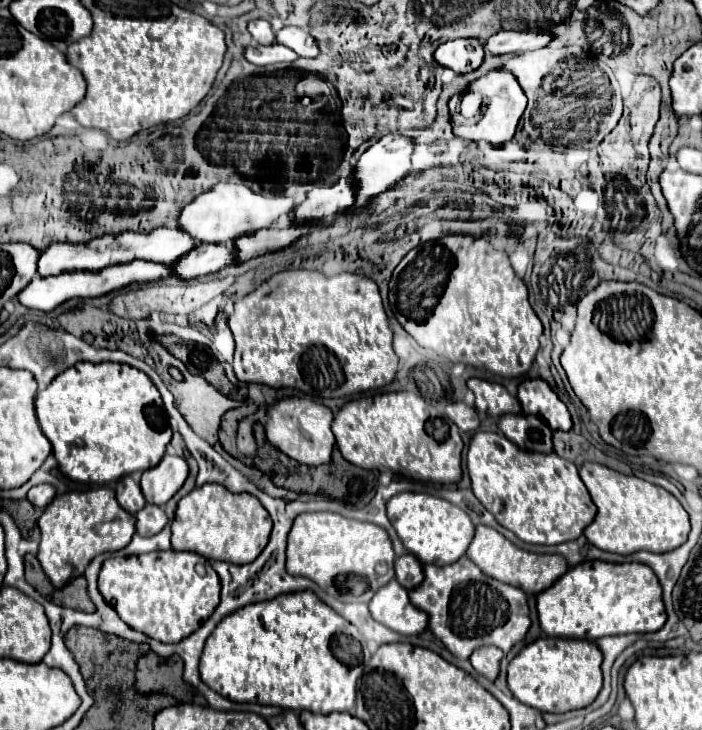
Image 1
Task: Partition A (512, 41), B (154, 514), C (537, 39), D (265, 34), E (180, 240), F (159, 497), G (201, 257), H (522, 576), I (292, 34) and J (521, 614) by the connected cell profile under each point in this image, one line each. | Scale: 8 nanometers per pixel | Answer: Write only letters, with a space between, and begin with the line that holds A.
A C
B
D
E
F
G
H
I
J

